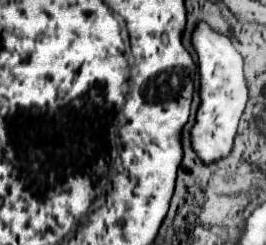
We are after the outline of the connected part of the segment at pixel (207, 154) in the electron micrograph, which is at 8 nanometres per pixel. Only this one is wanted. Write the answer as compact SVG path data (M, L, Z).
M200 21L192 31L192 47L198 55L200 105L196 111L196 121L190 129L190 143L200 161L204 165L210 165L230 155L238 121L248 99L248 89L242 73L242 55L232 47L226 35L214 31L208 23Z

